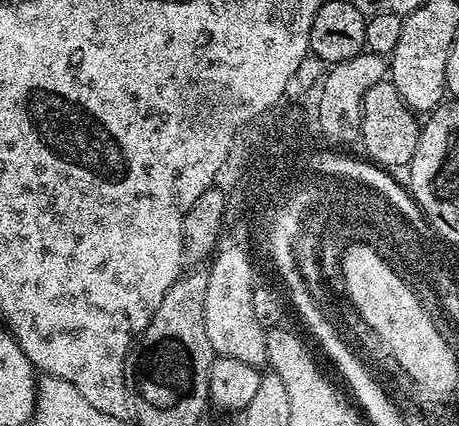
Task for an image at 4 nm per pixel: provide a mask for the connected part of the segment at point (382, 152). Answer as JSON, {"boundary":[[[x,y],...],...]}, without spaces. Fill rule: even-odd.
{"boundary":[[[383,79],[369,88],[361,103],[361,131],[359,144],[365,147],[364,155],[386,170],[404,169],[415,154],[419,142],[421,124],[418,117],[403,102],[403,98],[388,79]]]}

